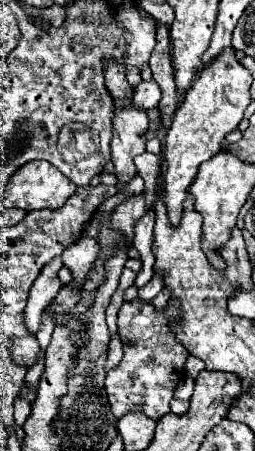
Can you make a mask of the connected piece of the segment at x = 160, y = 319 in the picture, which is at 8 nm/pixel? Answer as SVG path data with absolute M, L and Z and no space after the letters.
M135 298L133 302L123 302L119 308L119 334L123 342L123 360L119 366L111 368L105 378L107 400L115 418L125 416L127 412L143 412L153 420L159 420L169 412L169 402L173 398L175 386L183 376L183 364L189 352L177 342L175 334L169 328L169 320L179 318L179 302L171 300L167 310L155 312L149 302Z

